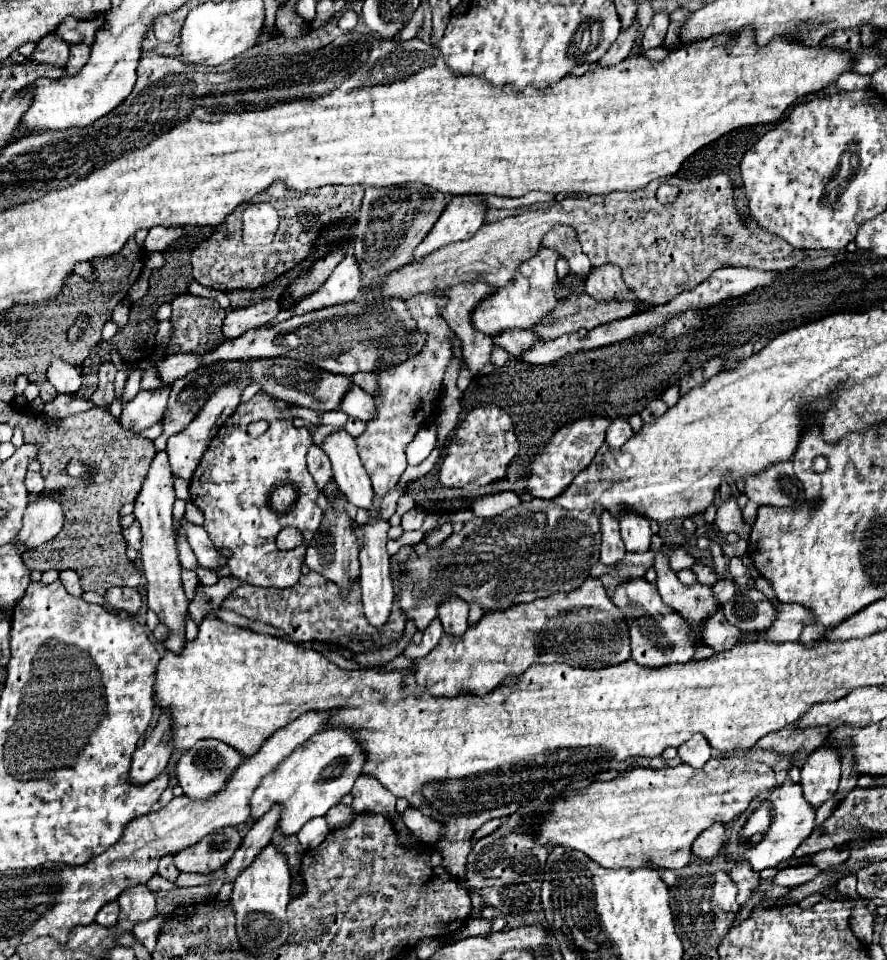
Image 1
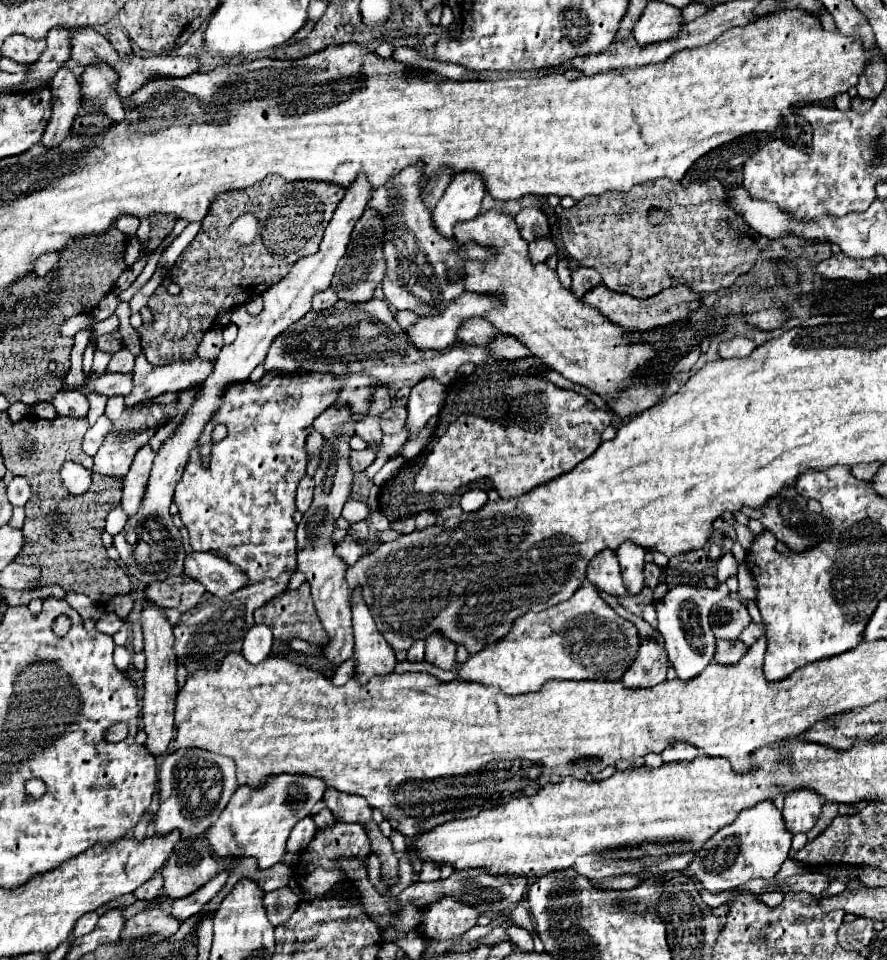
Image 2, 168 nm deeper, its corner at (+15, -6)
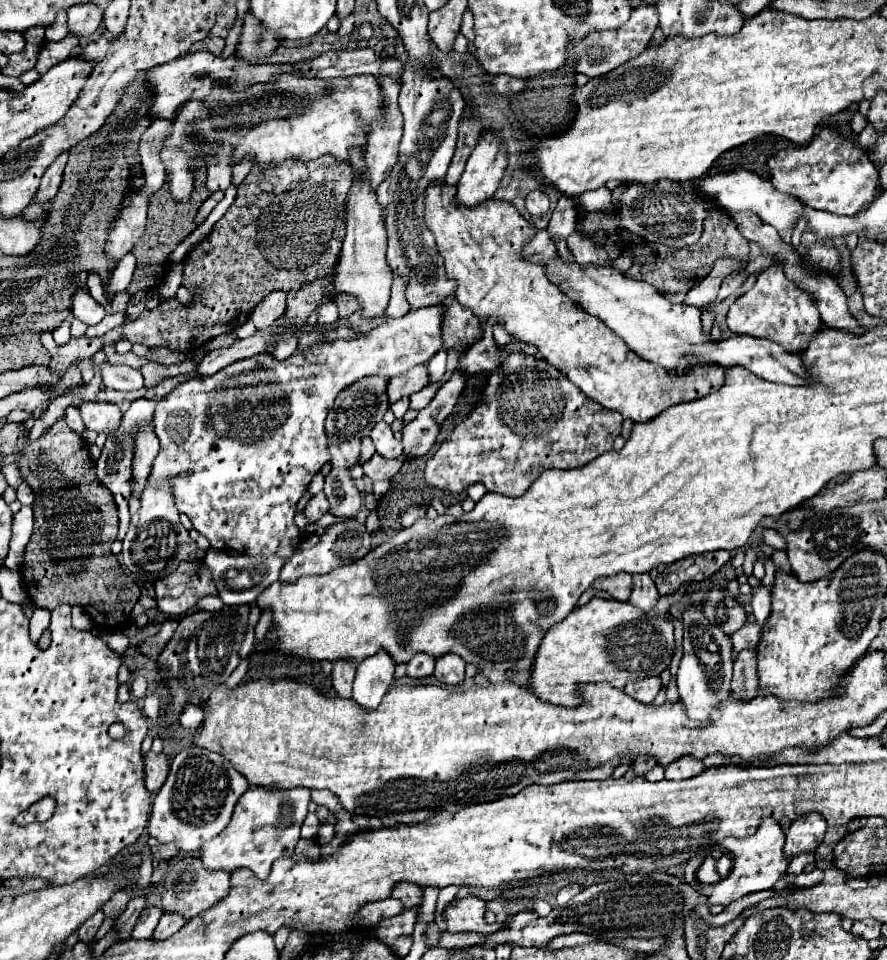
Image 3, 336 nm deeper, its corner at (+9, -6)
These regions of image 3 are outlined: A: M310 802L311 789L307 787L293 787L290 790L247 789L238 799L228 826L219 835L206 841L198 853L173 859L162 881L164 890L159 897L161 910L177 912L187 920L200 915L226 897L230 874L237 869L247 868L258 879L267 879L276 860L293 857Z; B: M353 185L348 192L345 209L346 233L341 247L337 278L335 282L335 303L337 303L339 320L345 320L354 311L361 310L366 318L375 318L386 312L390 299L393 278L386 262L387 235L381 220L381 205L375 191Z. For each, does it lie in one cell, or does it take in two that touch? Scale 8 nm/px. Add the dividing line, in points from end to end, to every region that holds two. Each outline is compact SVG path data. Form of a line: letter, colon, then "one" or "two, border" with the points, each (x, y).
A: two, border (198, 852), (201, 862), (206, 867), (225, 870), (229, 874)
B: two, border (335, 294), (338, 292), (350, 292), (356, 297), (359, 309)

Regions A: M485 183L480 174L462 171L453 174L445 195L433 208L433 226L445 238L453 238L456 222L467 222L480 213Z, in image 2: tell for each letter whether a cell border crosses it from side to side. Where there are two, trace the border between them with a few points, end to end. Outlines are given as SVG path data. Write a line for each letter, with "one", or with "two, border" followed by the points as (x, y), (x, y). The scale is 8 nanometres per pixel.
A: one

